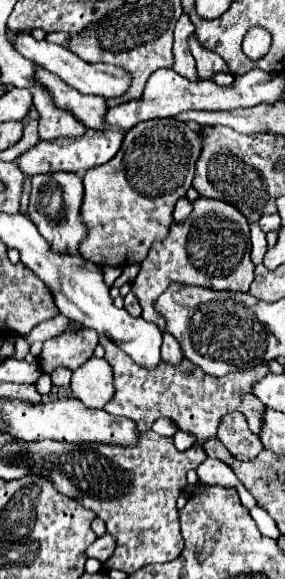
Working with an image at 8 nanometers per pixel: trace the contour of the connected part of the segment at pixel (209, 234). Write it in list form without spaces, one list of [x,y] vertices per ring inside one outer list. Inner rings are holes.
[[[199,197],[193,203],[189,221],[173,223],[169,237],[151,247],[137,279],[131,283],[131,291],[143,307],[141,317],[153,321],[165,333],[167,323],[161,313],[155,313],[155,301],[171,283],[197,285],[215,291],[249,291],[253,267],[247,219],[229,203]]]

